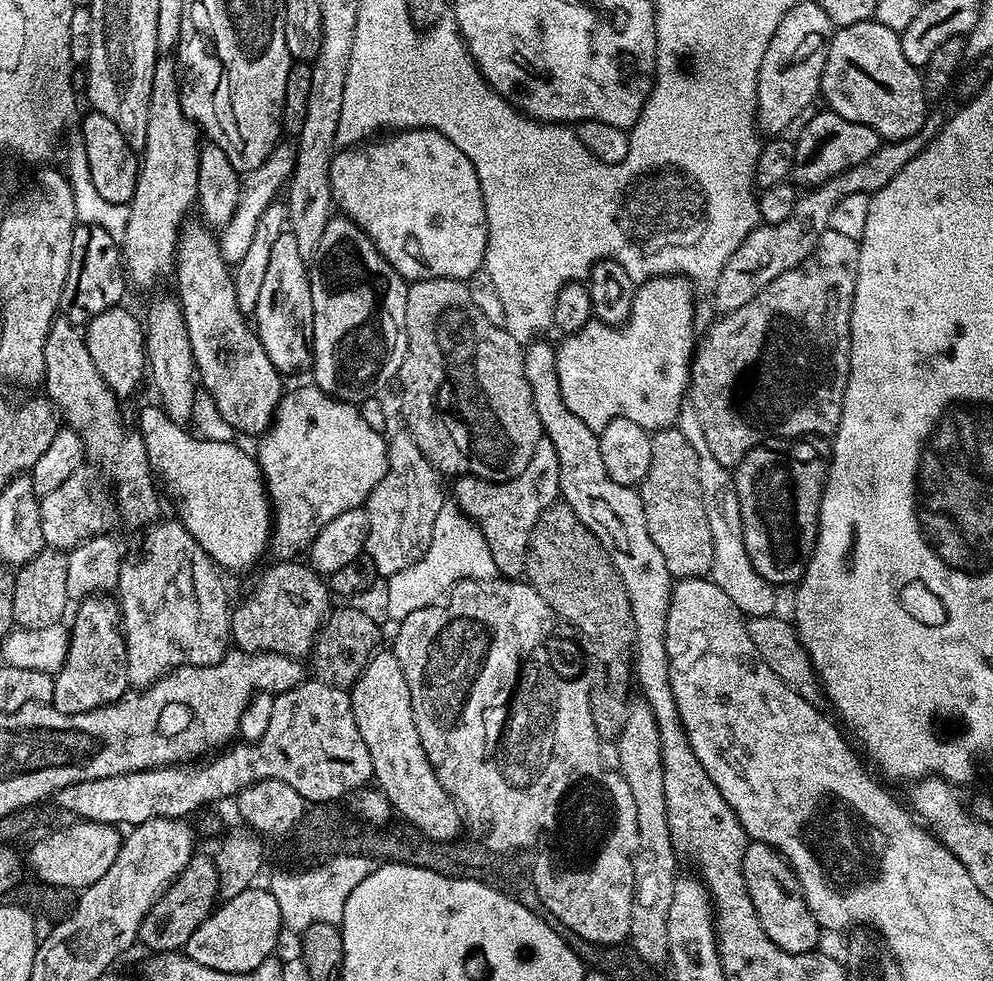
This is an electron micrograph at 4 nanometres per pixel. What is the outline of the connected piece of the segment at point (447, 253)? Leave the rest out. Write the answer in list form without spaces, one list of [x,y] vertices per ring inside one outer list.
[[[432,128],[400,130],[385,144],[371,144],[365,152],[363,147],[356,146],[332,157],[332,199],[339,211],[364,229],[403,280],[450,278],[467,282],[483,265],[488,241],[484,200],[470,158],[466,158],[450,138],[441,136]]]

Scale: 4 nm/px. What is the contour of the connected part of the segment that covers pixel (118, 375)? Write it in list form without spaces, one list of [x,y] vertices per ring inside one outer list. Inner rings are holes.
[[[124,306],[110,310],[102,310],[83,329],[84,341],[90,350],[90,358],[94,358],[94,366],[98,366],[98,374],[114,390],[118,398],[125,398],[140,384],[140,379],[146,376],[146,349],[144,337],[145,325],[132,312],[127,312]]]

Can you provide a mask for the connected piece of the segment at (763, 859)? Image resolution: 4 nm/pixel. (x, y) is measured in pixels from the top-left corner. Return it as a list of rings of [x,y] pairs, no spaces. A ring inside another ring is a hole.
[[[753,840],[744,851],[742,874],[744,885],[750,894],[750,902],[754,904],[758,922],[766,938],[770,938],[774,946],[790,954],[813,951],[819,945],[816,943],[820,940],[822,929],[814,914],[810,914],[803,894],[797,890],[798,885],[792,875],[792,869],[788,867],[788,861],[768,844]]]

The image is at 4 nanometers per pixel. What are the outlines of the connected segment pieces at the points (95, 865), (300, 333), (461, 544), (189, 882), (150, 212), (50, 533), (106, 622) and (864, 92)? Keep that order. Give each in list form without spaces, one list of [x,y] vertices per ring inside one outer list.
[[[89,820],[72,822],[65,832],[52,832],[42,837],[29,850],[28,856],[26,852],[27,867],[37,881],[69,890],[89,888],[110,870],[110,866],[114,866],[114,858],[118,858],[122,836],[116,832],[119,831],[110,824],[95,824]]]
[[[290,230],[278,234],[270,249],[270,263],[266,266],[266,279],[254,313],[254,327],[262,342],[262,350],[281,374],[300,372],[312,367],[312,327],[314,302],[310,298],[309,265],[298,250],[298,238]]]
[[[446,502],[438,511],[429,546],[420,560],[387,577],[388,597],[384,604],[388,607],[389,618],[399,622],[406,614],[414,614],[414,610],[433,604],[460,580],[495,580],[497,576],[494,554],[490,554],[490,546],[479,526],[468,519],[456,503]]]
[[[193,855],[192,861],[180,871],[178,878],[172,881],[172,885],[160,895],[156,905],[146,914],[146,918],[140,927],[139,943],[141,945],[144,943],[146,947],[152,948],[148,950],[153,953],[175,952],[183,949],[184,943],[190,938],[190,934],[194,934],[194,930],[198,930],[198,926],[202,922],[206,922],[206,918],[211,914],[212,909],[217,907],[219,894],[220,887],[218,886],[218,870],[215,859],[211,855]]]
[[[157,59],[154,70],[154,86],[150,90],[150,114],[146,118],[146,142],[142,149],[140,173],[134,176],[131,199],[128,205],[128,222],[122,237],[122,259],[127,279],[136,288],[152,288],[163,276],[171,277],[176,266],[176,243],[185,223],[188,207],[196,204],[198,190],[198,166],[202,133],[195,122],[182,110],[180,101],[180,77],[175,59]]]
[[[77,472],[61,486],[40,499],[39,513],[45,545],[56,551],[68,552],[94,535],[111,533],[120,520],[119,511],[105,492],[83,472]]]
[[[97,594],[89,596],[87,600],[79,601],[77,608],[80,609],[77,610],[72,624],[70,623],[68,653],[63,666],[54,676],[54,698],[51,705],[62,714],[86,714],[90,710],[98,710],[115,700],[120,700],[130,688],[128,659],[117,601],[111,595]]]
[[[874,18],[854,22],[845,28],[836,28],[832,33],[830,50],[826,58],[824,73],[820,79],[822,100],[827,107],[837,112],[850,122],[858,122],[870,126],[879,134],[881,141],[889,142],[910,139],[924,125],[930,115],[930,101],[924,94],[924,77],[921,69],[906,62],[906,54],[902,54],[900,33],[882,26]]]

